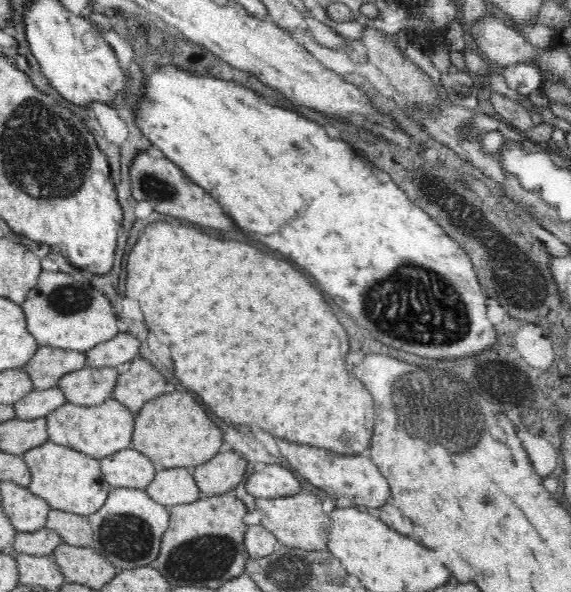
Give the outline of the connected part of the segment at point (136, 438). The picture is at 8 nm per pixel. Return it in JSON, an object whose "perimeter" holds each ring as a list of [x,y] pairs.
{"perimeter":[[[175,391],[173,395],[167,393],[147,401],[141,408],[136,413],[130,447],[147,456],[156,467],[191,470],[211,461],[219,453],[219,447],[223,443],[223,431],[211,421],[211,417],[195,401],[193,395]]]}

